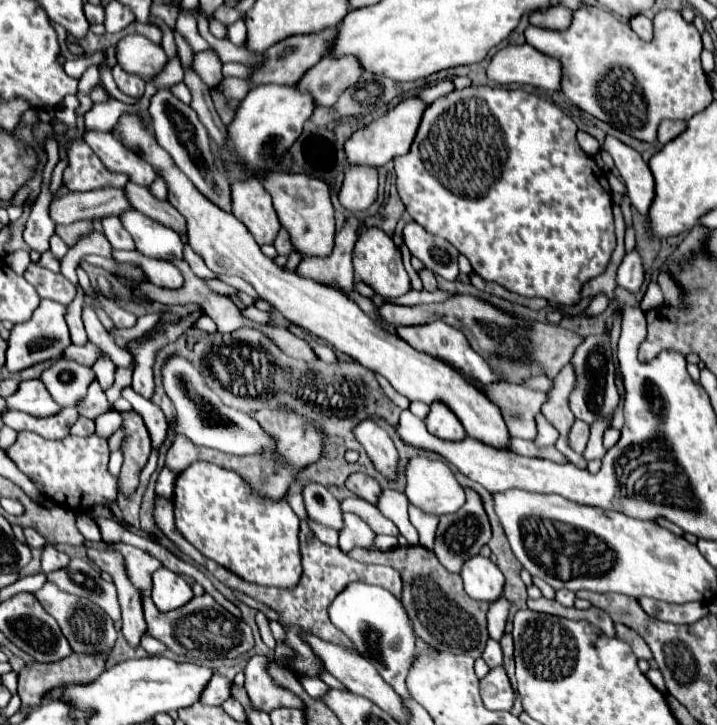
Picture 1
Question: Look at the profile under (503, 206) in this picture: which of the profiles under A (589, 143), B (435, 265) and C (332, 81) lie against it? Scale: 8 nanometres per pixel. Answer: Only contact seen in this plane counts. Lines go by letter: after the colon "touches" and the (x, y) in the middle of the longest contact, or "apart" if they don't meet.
A: touches (581, 146)
B: touches (437, 235)
C: apart

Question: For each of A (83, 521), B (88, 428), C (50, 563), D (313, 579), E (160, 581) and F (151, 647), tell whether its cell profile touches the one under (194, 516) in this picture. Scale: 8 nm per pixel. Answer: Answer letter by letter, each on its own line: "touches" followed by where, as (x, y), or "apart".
A: apart
B: apart
C: apart
D: touches (230, 570)
E: apart
F: apart

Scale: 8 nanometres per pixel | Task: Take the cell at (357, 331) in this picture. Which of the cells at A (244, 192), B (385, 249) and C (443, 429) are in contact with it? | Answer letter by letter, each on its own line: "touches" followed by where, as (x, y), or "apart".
A: touches (246, 228)
B: apart
C: touches (453, 413)

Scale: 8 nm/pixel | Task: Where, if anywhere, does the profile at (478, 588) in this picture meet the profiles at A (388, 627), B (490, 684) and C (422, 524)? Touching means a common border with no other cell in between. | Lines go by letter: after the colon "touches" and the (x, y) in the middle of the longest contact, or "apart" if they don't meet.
A: apart
B: apart
C: apart

